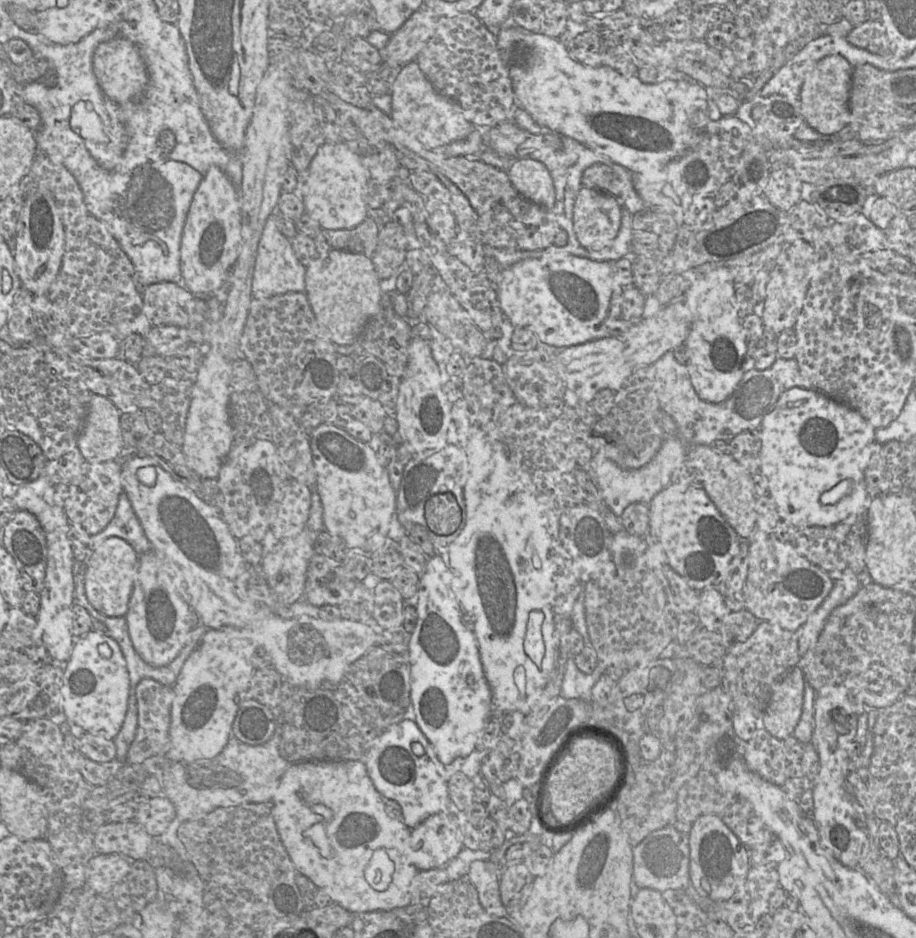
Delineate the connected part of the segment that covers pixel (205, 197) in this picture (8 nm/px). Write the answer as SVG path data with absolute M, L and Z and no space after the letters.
M213 166L203 176L194 194L182 234L180 265L185 286L172 282L152 283L142 294L143 310L150 324L186 328L195 345L208 345L214 341L227 298L223 283L238 259L240 245L239 191L224 171Z

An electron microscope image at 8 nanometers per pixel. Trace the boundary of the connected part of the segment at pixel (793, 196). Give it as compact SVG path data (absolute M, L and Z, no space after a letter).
M791 166L771 171L764 197L782 212L789 212L803 200L803 182Z

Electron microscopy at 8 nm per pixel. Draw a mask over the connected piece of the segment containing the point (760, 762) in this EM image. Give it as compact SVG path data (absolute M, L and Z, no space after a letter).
M761 726L743 747L743 761L747 768L779 787L782 787L788 778L788 761L783 741Z

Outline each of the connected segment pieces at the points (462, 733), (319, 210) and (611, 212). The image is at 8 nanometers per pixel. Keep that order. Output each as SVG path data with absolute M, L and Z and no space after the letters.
M436 553L428 558L426 569L419 578L413 605L417 611L414 631L409 634L407 648L410 665L411 717L432 745L443 765L457 758L466 758L476 750L477 742L491 718L490 690L473 632L462 622L461 607L451 585L451 573L442 556Z
M325 141L305 173L299 174L298 193L305 212L316 220L322 229L352 229L367 218L368 181L369 172L360 156L352 152L344 142Z
M582 187L573 211L574 232L588 251L607 247L621 225L622 204L614 196L597 189Z

